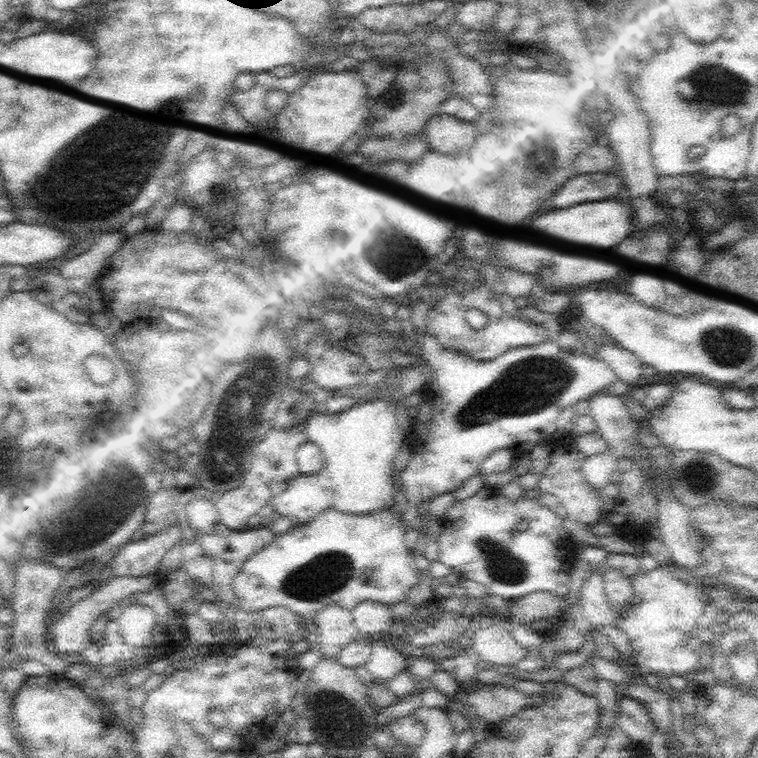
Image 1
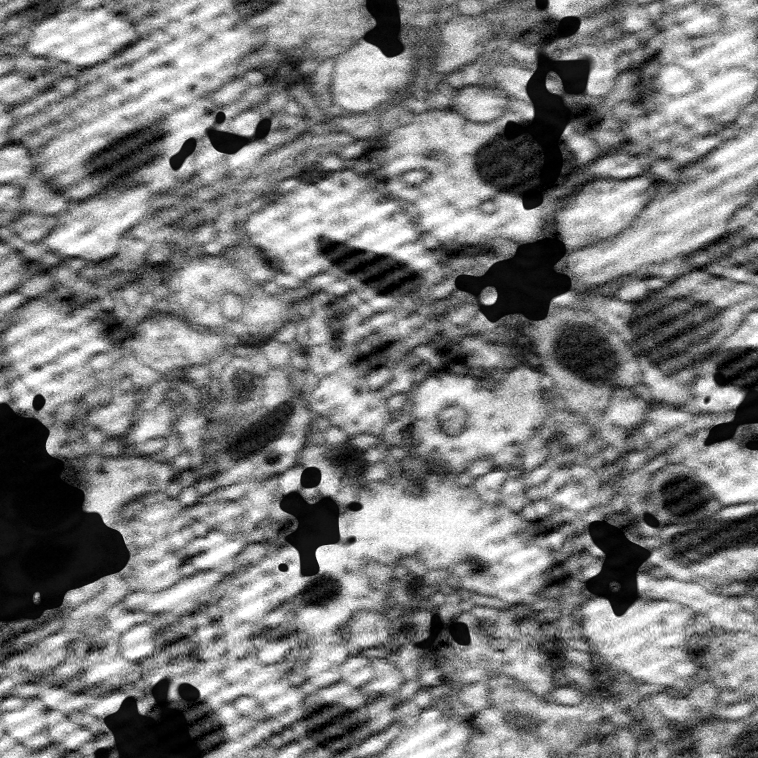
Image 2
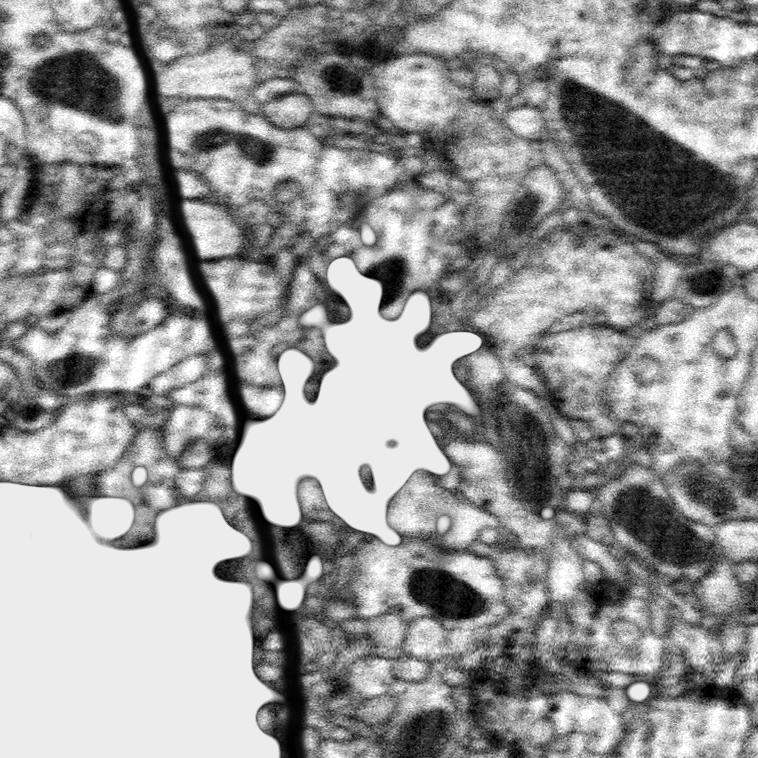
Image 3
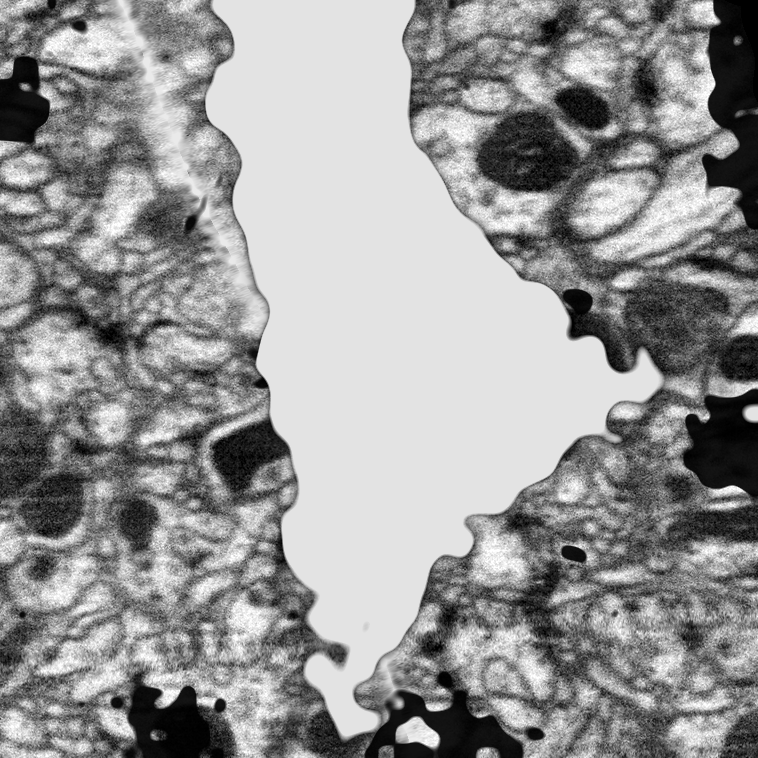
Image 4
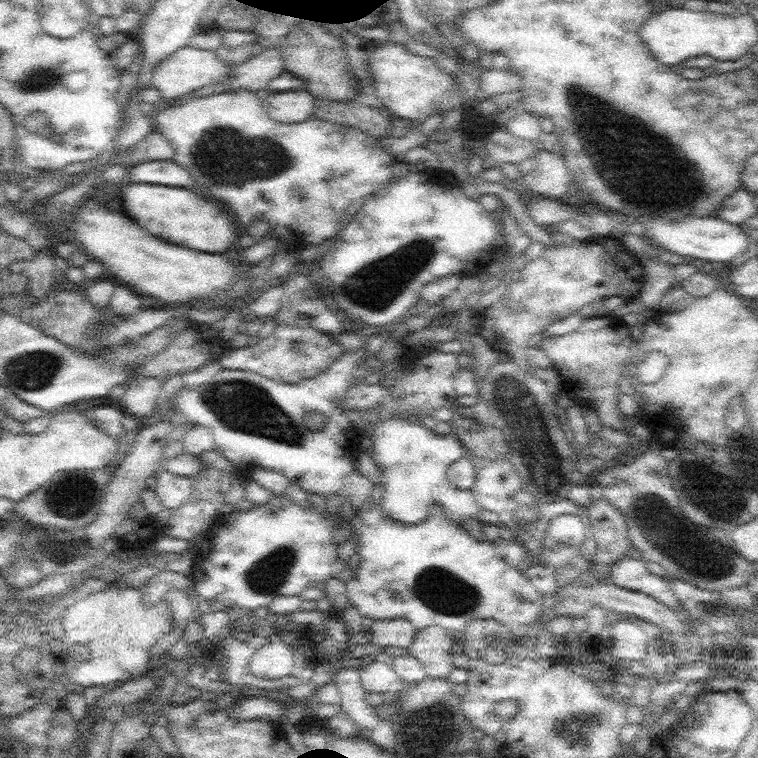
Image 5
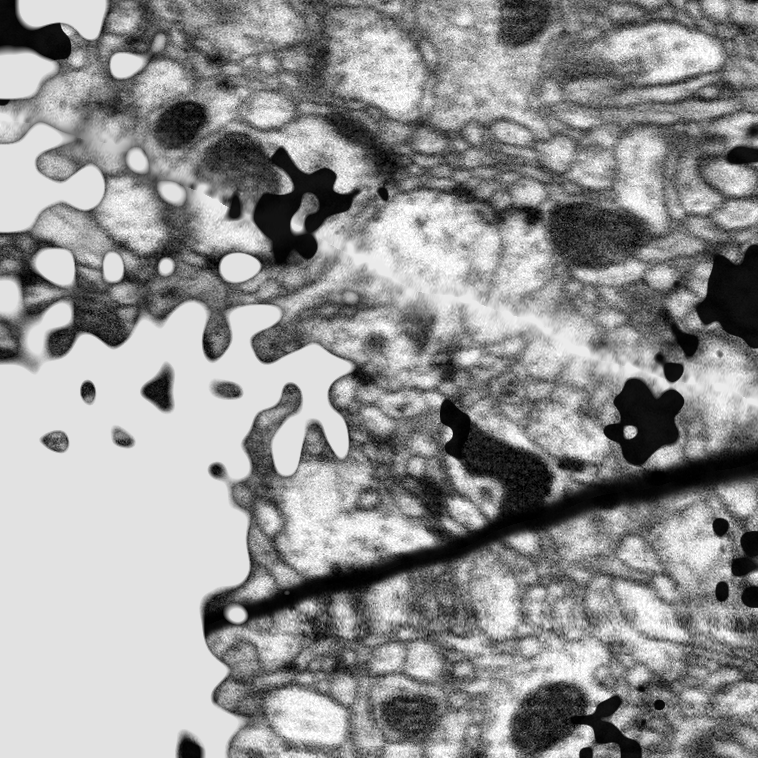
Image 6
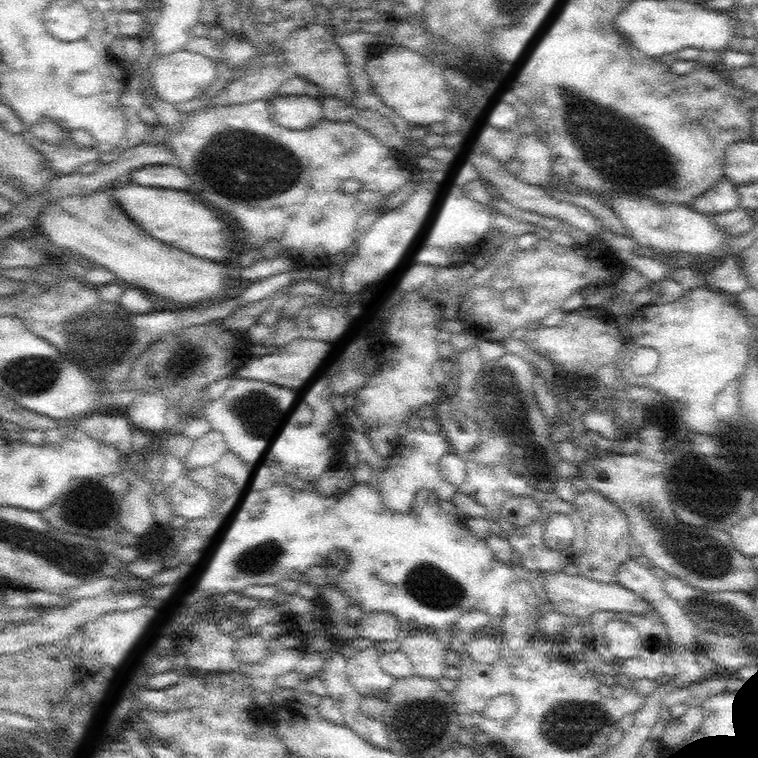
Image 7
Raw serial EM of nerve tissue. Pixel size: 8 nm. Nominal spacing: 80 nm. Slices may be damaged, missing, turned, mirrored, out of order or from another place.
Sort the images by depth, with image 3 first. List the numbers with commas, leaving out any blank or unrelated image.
3, 1, 5, 7, 2, 4, 6

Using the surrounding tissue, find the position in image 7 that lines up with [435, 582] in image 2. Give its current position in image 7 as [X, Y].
[309, 574]

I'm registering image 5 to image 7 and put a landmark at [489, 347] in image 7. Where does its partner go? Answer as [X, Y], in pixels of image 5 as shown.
[502, 355]

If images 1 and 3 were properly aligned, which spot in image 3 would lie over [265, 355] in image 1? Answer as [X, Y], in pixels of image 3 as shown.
[492, 379]

